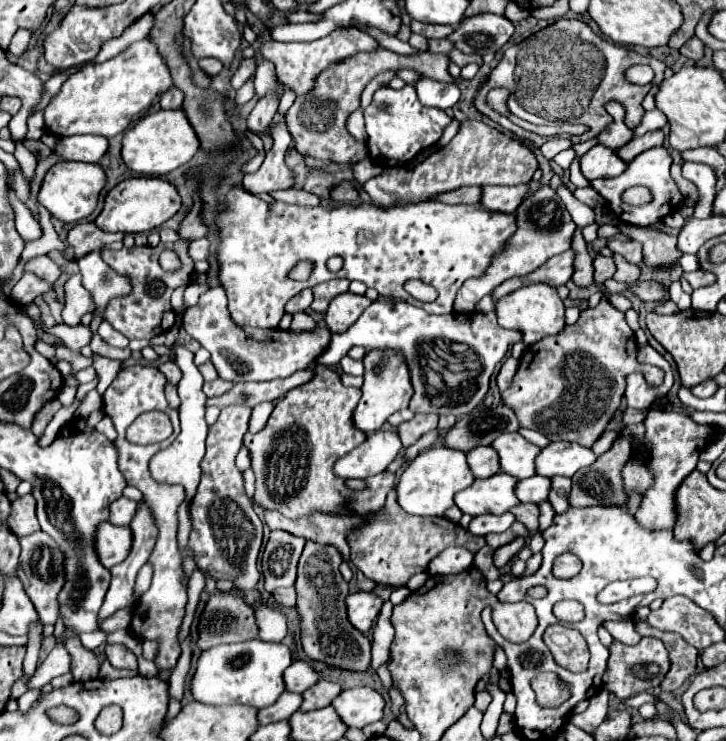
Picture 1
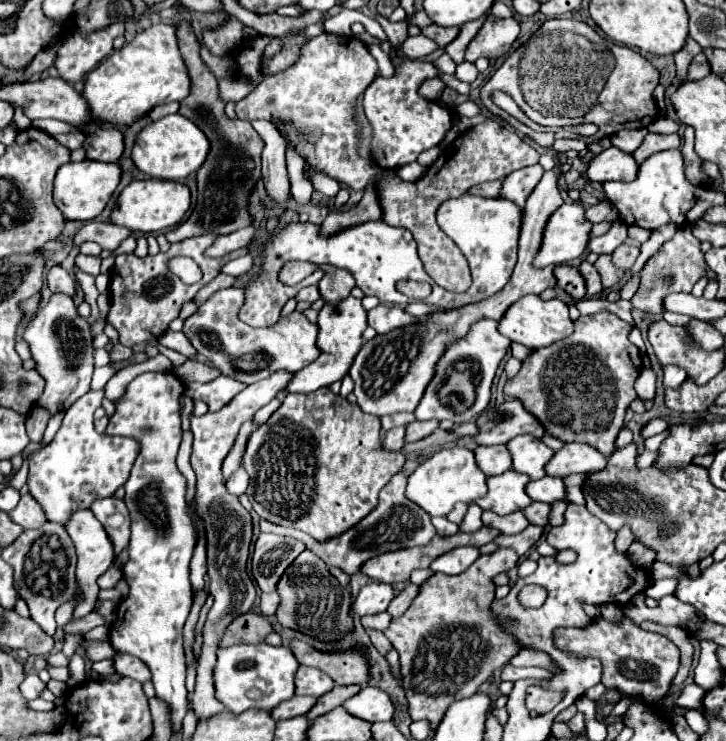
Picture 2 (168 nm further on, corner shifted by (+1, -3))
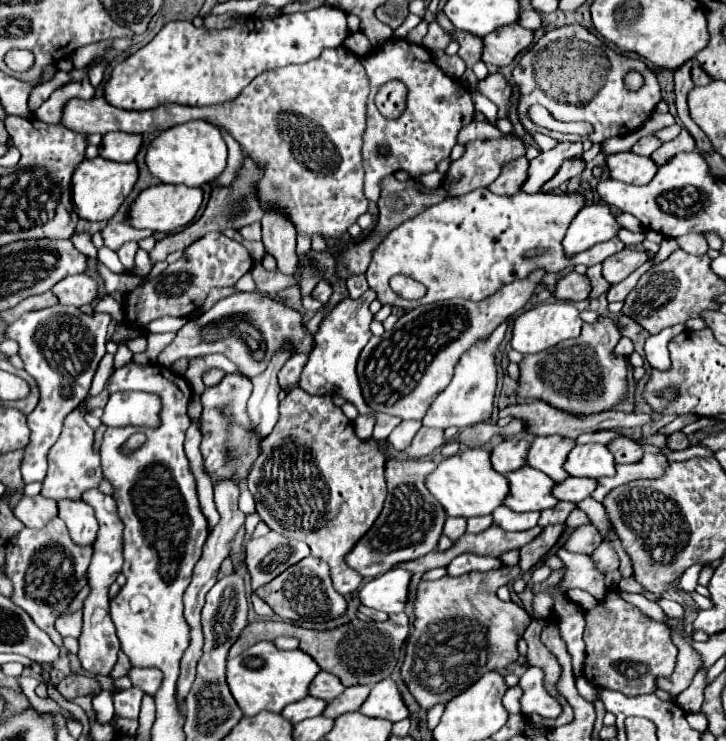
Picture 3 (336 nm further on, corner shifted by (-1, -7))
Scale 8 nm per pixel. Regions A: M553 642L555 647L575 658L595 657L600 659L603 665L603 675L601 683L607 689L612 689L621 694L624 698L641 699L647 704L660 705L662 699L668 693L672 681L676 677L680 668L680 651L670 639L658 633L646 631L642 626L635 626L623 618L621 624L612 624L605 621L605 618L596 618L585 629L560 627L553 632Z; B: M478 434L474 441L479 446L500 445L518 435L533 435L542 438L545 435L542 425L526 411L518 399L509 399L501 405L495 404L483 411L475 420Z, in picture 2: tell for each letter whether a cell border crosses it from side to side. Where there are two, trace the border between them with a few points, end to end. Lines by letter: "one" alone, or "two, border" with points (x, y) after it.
A: one
B: one

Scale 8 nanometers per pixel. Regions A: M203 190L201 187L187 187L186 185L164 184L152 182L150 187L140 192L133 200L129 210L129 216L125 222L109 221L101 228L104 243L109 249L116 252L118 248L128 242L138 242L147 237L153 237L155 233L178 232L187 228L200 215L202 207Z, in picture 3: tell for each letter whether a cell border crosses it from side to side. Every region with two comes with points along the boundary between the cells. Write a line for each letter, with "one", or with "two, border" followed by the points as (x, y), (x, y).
A: two, border (126, 221), (136, 228), (150, 228), (155, 232)

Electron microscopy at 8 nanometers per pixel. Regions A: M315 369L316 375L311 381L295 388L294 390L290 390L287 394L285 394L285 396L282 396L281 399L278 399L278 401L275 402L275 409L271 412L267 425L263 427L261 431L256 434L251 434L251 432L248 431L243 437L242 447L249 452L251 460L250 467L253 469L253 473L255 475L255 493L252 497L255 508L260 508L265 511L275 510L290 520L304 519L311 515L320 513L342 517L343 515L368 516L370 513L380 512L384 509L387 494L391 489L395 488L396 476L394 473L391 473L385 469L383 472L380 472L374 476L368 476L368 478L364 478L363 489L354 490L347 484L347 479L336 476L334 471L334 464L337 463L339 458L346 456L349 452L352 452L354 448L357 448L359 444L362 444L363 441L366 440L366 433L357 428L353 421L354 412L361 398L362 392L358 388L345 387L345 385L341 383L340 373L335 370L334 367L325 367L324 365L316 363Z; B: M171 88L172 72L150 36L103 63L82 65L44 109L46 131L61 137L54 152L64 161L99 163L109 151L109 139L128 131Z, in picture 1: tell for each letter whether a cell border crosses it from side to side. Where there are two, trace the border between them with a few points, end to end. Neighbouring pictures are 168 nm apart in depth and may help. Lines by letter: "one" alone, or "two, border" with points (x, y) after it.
A: one
B: two, border (61, 138), (73, 134), (92, 133), (104, 135), (108, 139)

